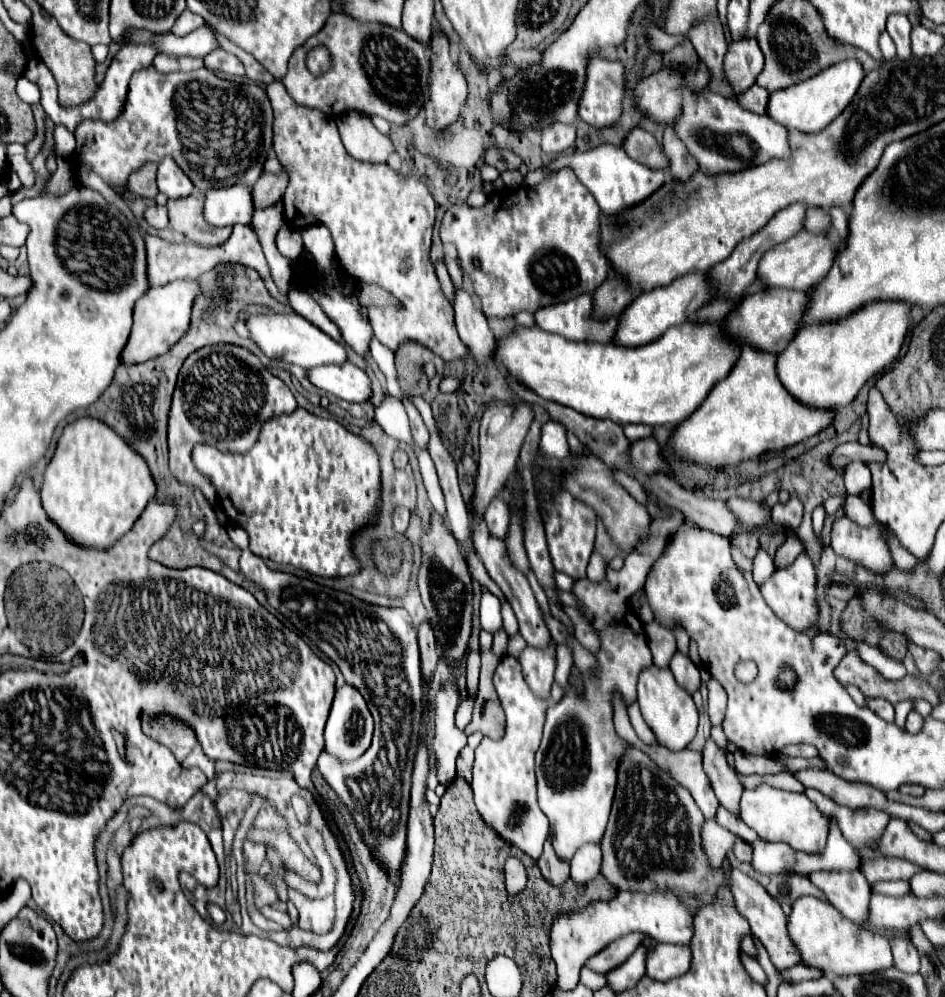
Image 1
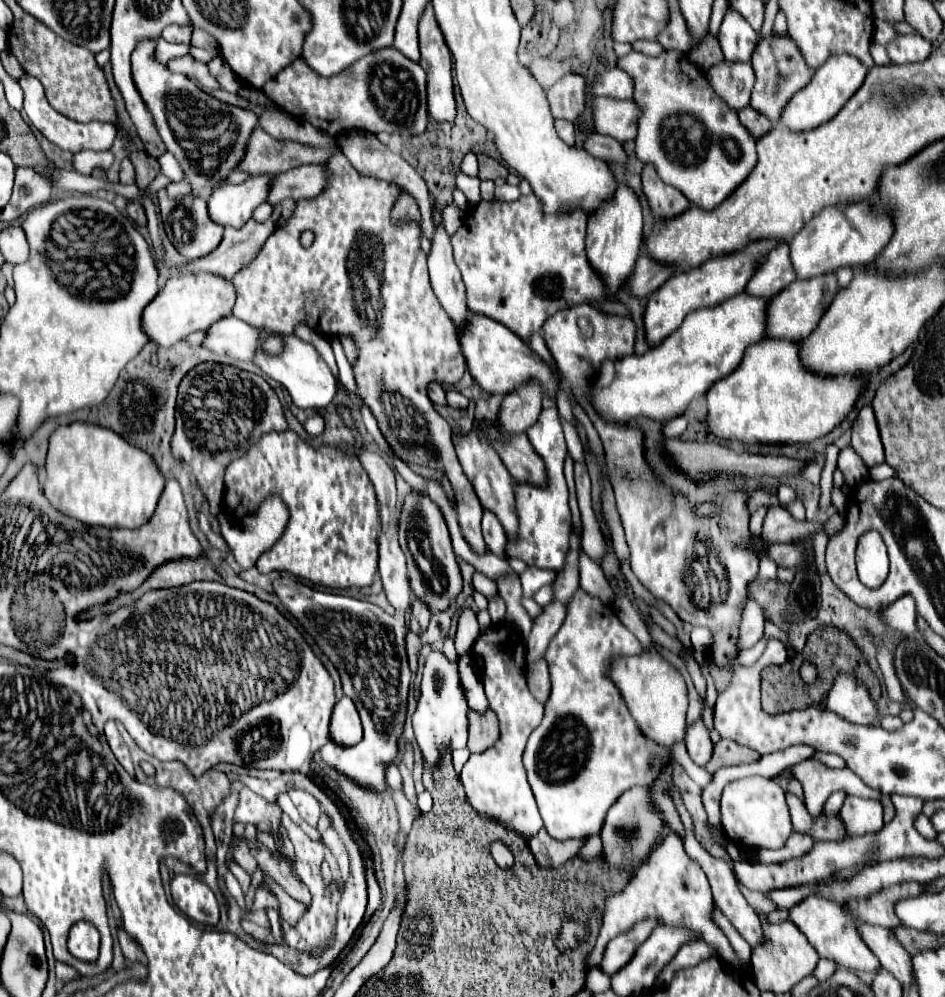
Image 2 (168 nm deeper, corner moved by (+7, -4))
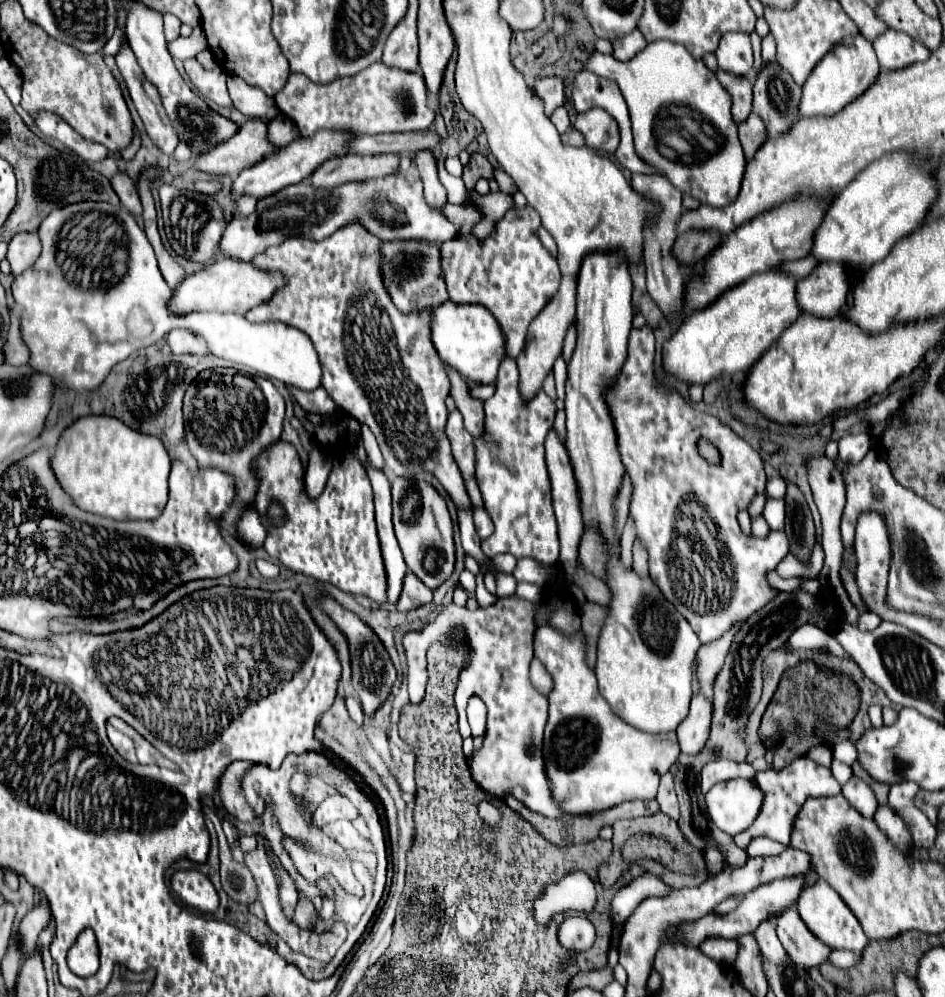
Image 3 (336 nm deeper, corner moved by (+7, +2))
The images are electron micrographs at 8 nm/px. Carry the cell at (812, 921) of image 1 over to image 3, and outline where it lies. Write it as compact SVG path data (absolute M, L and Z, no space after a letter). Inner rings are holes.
M818 880L810 888L806 888L800 898L798 898L798 912L808 926L810 932L816 934L818 940L822 940L830 948L840 948L840 950L850 950L860 954L864 946L868 944L868 938L858 922L858 918L852 914L852 910L844 904L844 900L838 896L838 892L824 880Z

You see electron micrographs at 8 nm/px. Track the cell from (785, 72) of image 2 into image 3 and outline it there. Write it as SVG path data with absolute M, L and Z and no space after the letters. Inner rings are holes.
M776 62L762 66L762 70L754 82L752 112L764 120L768 136L778 136L778 134L786 132L790 128L790 124L798 118L800 94L802 94L802 88L790 78L790 74L786 74L786 70L782 70L782 66L778 66Z

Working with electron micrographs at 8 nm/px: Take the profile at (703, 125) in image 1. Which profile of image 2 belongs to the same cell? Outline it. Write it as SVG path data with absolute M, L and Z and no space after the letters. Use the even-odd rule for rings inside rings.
M666 50L666 52L662 52L662 54L660 54L660 56L656 56L656 58L650 58L650 56L646 56L646 54L642 54L642 52L630 52L630 54L626 54L626 56L622 56L622 58L618 58L618 62L616 62L616 66L618 66L618 68L620 68L620 70L622 70L622 72L626 72L626 74L628 74L628 76L630 76L630 78L632 78L632 82L634 82L634 102L636 102L636 106L638 106L638 108L640 108L640 116L638 116L638 134L636 134L636 158L638 158L638 160L640 160L640 162L642 162L642 164L652 164L652 166L654 166L654 168L656 168L656 172L658 172L658 176L660 176L660 178L662 178L662 180L666 180L666 184L670 184L670 186L674 186L674 188L678 188L678 190L680 190L680 192L682 192L682 194L684 194L684 196L686 196L686 198L688 198L688 202L690 202L690 204L692 204L692 206L698 206L698 208L700 208L700 206L702 206L702 208L704 208L704 210L714 210L714 208L716 208L716 206L720 206L720 204L722 204L722 202L724 202L724 200L726 200L726 196L730 196L730 194L732 194L732 192L734 192L734 190L736 190L736 188L738 188L738 186L740 186L740 184L742 184L742 180L746 180L746 176L748 176L748 174L750 174L750 172L752 172L752 168L754 168L754 164L756 164L756 160L758 160L758 156L756 156L756 140L752 140L752 136L750 136L750 134L748 134L748 130L746 130L746 128L744 128L744 126L742 126L742 124L740 124L740 120L738 120L738 114L736 114L736 112L730 112L730 108L728 108L728 104L726 104L726 102L724 102L724 100L722 100L722 98L720 98L720 96L718 96L718 94L716 94L716 92L714 92L714 90L712 90L712 88L710 88L710 84L708 84L708 80L706 80L706 76L704 76L704 72L702 72L702 70L700 70L700 68L698 68L698 66L694 66L694 64L692 64L692 62L690 62L690 60L688 60L688 56L686 56L686 54L682 54L682 52L676 52L676 50ZM682 114L688 114L688 116L694 116L694 118L696 118L696 120L694 120L694 124L692 124L692 126L688 126L688 128L684 128L684 126L682 126L682 122L680 122L680 116L682 116ZM668 118L676 118L676 120L678 120L678 122L680 122L680 124L678 124L678 122L674 122L674 124L676 124L676 126L672 126L672 124L670 124L670 122L666 122L666 120L668 120Z

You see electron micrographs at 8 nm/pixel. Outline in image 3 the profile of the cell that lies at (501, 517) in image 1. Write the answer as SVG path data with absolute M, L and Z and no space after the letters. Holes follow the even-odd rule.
M474 508L474 524L476 524L476 532L480 538L488 538L494 532L492 518L482 508Z

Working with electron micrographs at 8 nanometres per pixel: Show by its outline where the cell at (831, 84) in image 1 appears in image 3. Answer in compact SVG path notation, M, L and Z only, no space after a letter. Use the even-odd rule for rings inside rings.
M856 36L844 40L842 44L834 46L810 72L808 80L804 82L804 92L800 100L800 116L832 116L840 112L846 104L862 94L878 76L878 60L864 36Z

